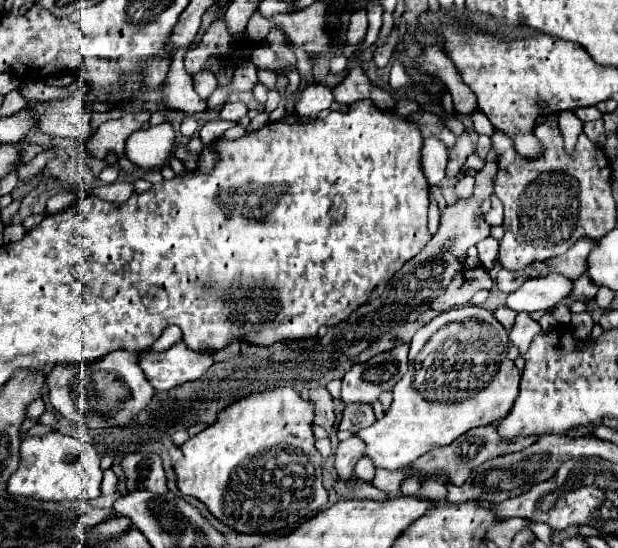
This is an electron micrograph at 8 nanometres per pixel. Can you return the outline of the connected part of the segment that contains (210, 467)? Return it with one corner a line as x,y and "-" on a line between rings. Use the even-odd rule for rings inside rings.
288,386
232,402
212,426
180,446
184,458
174,464
180,492
202,500
218,520
238,532
274,532
298,524
328,502
312,422
314,404

